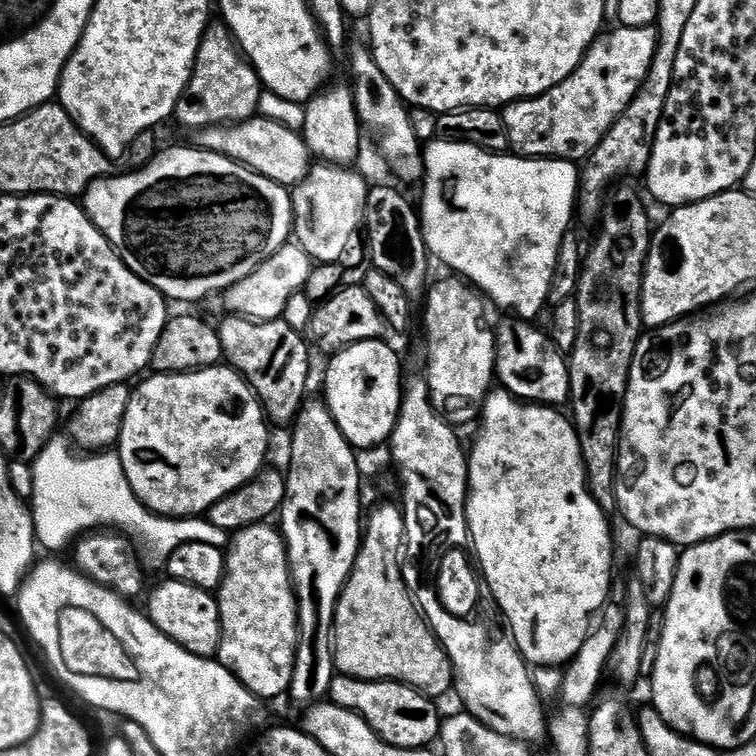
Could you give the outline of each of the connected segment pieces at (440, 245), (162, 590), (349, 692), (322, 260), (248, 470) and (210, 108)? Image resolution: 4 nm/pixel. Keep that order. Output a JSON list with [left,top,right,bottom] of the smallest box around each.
[[418,138,582,321],[146,579,220,658],[328,674,442,748],[291,162,370,264],[118,366,270,517],[174,22,261,130]]

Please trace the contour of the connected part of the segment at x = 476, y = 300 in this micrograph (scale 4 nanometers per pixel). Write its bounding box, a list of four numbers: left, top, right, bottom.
[422,279,496,426]

